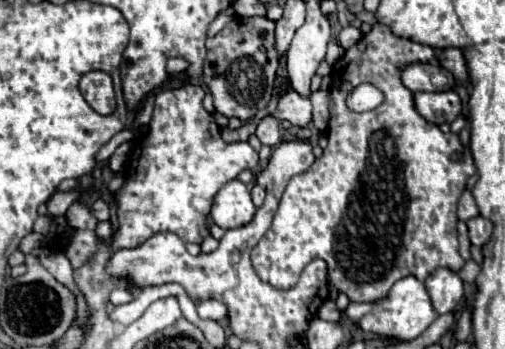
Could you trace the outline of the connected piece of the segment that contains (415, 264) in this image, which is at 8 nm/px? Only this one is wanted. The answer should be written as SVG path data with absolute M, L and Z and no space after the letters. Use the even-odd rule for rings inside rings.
M377 22L377 24L373 24L373 30L369 34L365 34L353 48L349 48L347 54L335 64L335 86L331 90L331 122L329 122L329 132L327 132L329 146L323 150L323 156L317 158L305 174L299 174L299 176L291 178L291 182L287 184L287 188L283 192L283 198L281 198L281 204L279 204L279 210L275 214L271 230L261 238L261 242L251 252L253 266L265 282L269 282L275 288L291 288L291 286L297 284L299 274L309 264L309 260L317 256L317 258L323 258L327 262L327 272L329 272L331 284L339 292L347 294L347 298L351 302L377 302L377 300L383 300L389 294L391 286L399 278L407 278L407 276L415 274L423 282L427 278L427 274L431 274L437 268L447 268L455 274L463 268L465 260L459 254L459 242L457 242L457 202L459 202L461 192L465 190L467 178L475 174L475 164L473 164L473 158L471 158L471 150L467 146L463 146L463 142L459 140L457 134L453 134L453 132L445 134L445 132L439 130L439 126L429 124L425 118L421 118L413 108L413 92L407 90L399 80L399 74L401 74L405 64L409 64L409 62L429 62L431 58L433 58L433 48L431 46L399 38L391 32L389 26ZM367 80L371 80L385 94L385 102L377 110L371 110L371 112L353 112L353 110L349 110L347 104L345 104L347 94L351 94L351 90L355 86L367 82Z

